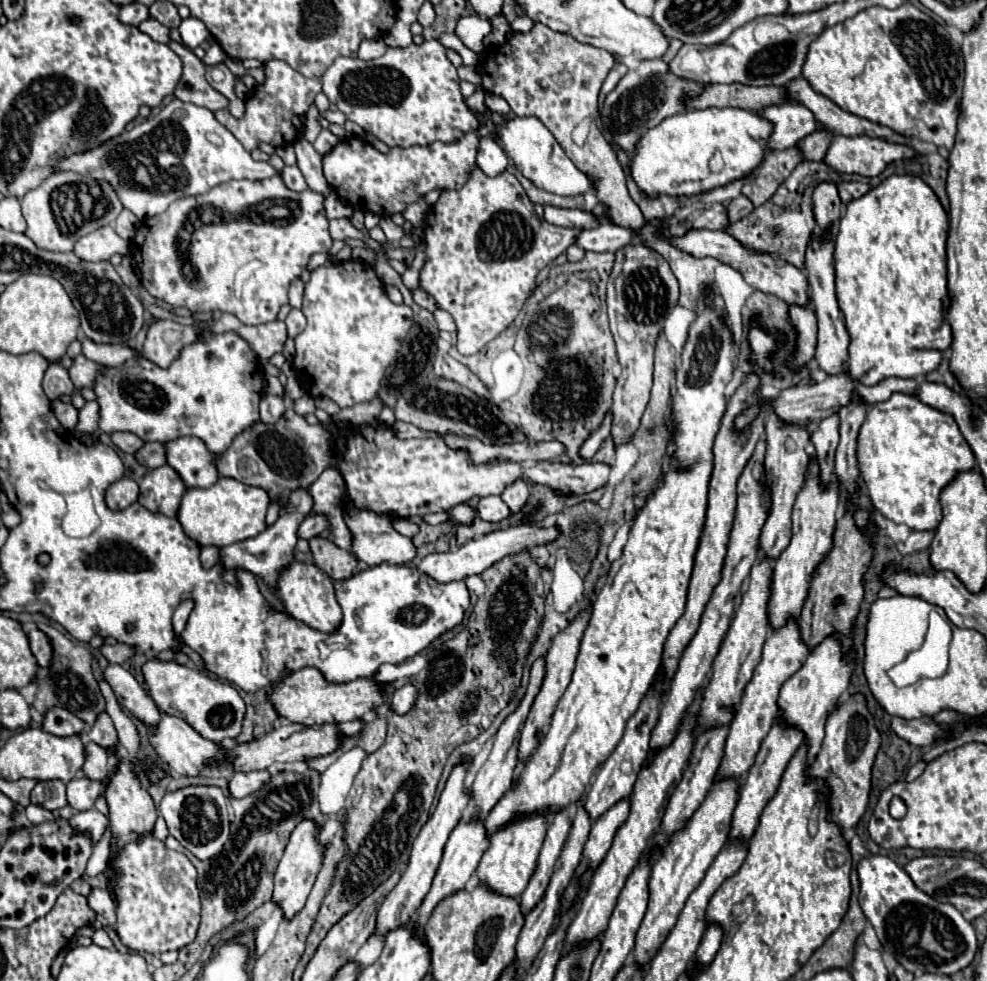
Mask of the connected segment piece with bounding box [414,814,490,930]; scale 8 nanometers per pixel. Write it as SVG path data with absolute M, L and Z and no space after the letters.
M472 814L468 820L460 820L460 822L456 824L454 832L450 834L450 838L448 838L448 842L446 842L444 858L442 858L442 862L440 862L440 868L438 868L436 876L434 876L432 888L430 888L430 892L426 894L426 898L424 898L424 902L422 902L420 910L418 910L418 916L416 916L416 922L414 922L414 926L416 926L418 930L424 928L424 924L426 924L426 920L430 918L434 906L436 906L442 898L446 898L446 896L454 894L456 890L462 890L462 888L464 888L464 884L468 882L468 878L472 876L472 872L478 868L480 858L482 858L482 854L486 852L488 846L490 846L490 836L488 836L486 826L484 826L484 822L480 820L478 814Z

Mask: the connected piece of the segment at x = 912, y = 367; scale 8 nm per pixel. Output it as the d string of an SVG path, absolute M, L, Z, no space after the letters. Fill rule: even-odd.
M892 174L886 178L880 186L872 188L868 194L864 194L858 200L852 200L846 206L846 214L838 222L838 234L834 238L834 270L836 296L840 310L846 318L846 330L850 332L850 374L858 378L862 384L878 384L884 378L898 376L898 378L916 378L920 374L928 374L938 368L942 360L942 352L950 348L952 344L952 330L946 320L946 310L950 304L950 294L948 294L948 280L946 280L946 236L948 236L948 214L942 208L940 200L932 192L932 188L918 176L908 176L908 174Z

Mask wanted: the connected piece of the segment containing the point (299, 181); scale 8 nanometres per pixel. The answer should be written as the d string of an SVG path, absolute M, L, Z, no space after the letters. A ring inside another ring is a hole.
M284 166L284 184L286 184L286 188L290 188L294 192L308 188L298 166Z

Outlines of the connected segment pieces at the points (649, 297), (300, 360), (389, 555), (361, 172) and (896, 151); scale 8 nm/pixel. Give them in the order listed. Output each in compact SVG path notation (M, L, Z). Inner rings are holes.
M626 244L616 252L616 262L608 280L608 316L610 330L616 340L618 360L622 364L622 376L616 382L614 402L612 402L612 438L616 446L630 442L636 432L644 408L648 404L652 388L652 362L654 344L664 328L668 310L678 302L678 282L668 266L668 262L646 244Z
M358 260L314 268L304 288L302 312L308 324L294 338L294 372L310 396L332 398L340 408L368 402L378 394L384 370L414 326L412 308L394 304L374 268Z
M348 508L344 512L346 526L352 532L352 548L350 552L356 556L356 560L364 566L376 566L380 562L390 562L390 564L406 564L416 556L416 546L410 538L398 534L392 528L392 518L384 514L374 514L374 512L360 512L356 508Z
M470 130L452 142L390 148L388 154L382 154L362 138L348 138L324 156L324 176L334 192L356 210L374 212L378 216L402 214L412 202L418 202L432 190L462 188L470 172L476 168L478 142L478 132Z
M834 136L824 162L842 174L878 176L888 164L916 156L920 154L912 146L894 144L882 138Z

